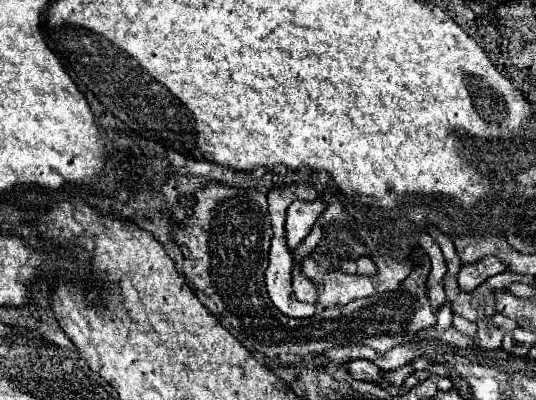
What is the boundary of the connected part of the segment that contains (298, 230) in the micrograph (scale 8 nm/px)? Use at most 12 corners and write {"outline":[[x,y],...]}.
{"outline":[[295,201],[287,209],[289,251],[309,235],[325,203]]}

